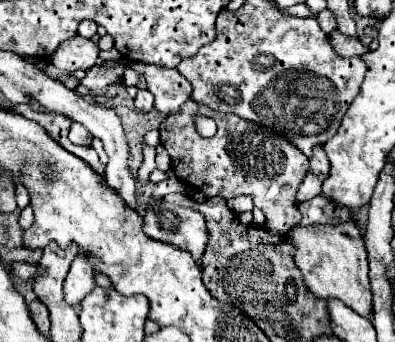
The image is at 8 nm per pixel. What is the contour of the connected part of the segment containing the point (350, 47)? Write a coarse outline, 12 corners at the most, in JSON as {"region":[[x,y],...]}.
{"region":[[339,30],[329,34],[329,44],[339,56],[361,56],[365,44],[349,38]]}

